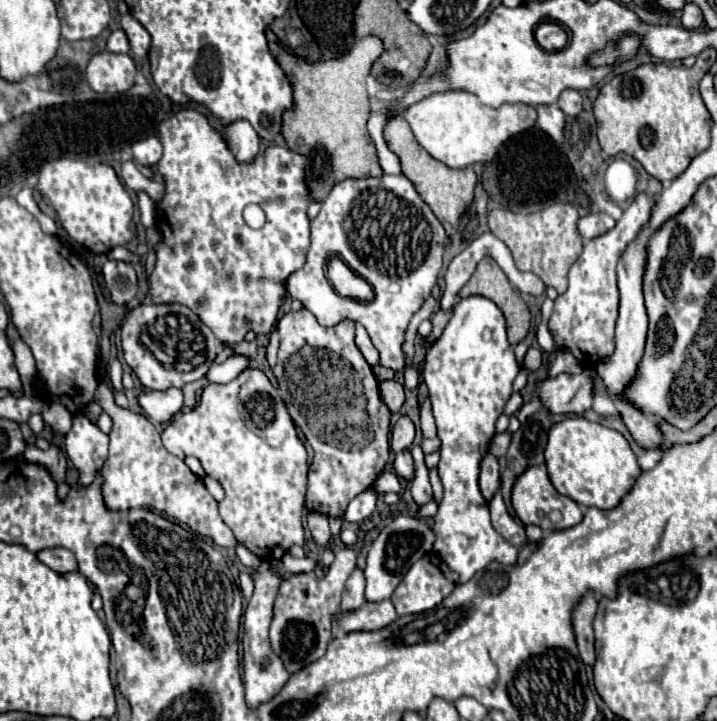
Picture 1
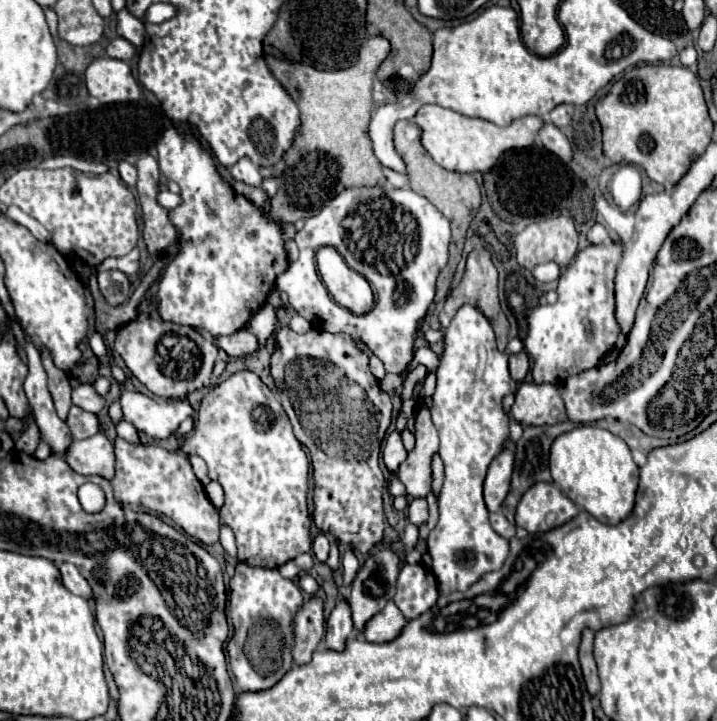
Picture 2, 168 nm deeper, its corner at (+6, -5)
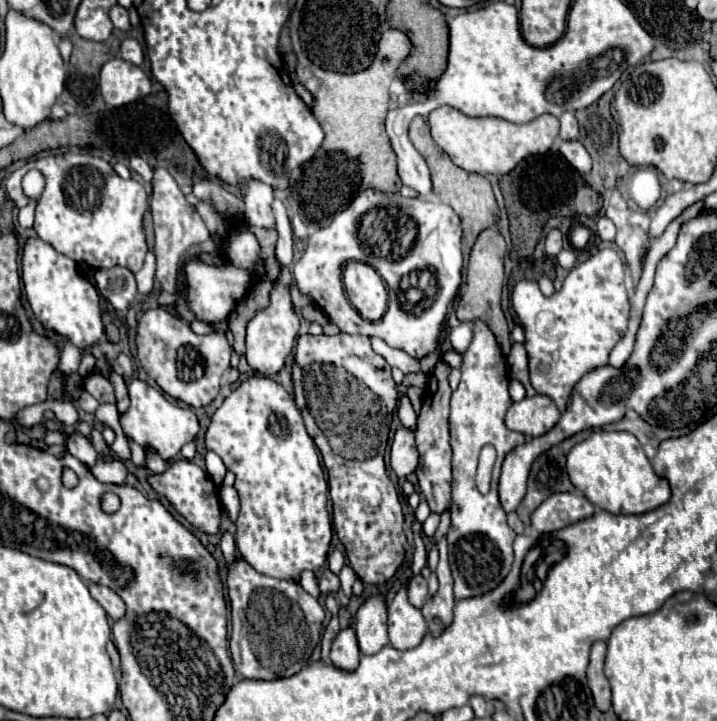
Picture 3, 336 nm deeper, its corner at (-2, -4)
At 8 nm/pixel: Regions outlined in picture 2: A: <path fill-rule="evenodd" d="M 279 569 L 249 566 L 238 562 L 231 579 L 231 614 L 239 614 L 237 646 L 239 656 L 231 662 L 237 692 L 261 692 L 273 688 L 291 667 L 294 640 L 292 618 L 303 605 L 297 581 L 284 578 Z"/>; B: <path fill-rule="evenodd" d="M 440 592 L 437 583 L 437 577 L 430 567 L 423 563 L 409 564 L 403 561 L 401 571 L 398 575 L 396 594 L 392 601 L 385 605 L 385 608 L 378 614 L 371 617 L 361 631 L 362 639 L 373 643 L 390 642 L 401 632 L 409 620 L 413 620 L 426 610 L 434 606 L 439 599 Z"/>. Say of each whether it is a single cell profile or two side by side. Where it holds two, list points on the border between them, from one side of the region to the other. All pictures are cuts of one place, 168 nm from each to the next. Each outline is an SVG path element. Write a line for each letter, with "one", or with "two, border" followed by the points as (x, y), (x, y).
A: one
B: two, border (392, 600), (399, 611), (407, 621)

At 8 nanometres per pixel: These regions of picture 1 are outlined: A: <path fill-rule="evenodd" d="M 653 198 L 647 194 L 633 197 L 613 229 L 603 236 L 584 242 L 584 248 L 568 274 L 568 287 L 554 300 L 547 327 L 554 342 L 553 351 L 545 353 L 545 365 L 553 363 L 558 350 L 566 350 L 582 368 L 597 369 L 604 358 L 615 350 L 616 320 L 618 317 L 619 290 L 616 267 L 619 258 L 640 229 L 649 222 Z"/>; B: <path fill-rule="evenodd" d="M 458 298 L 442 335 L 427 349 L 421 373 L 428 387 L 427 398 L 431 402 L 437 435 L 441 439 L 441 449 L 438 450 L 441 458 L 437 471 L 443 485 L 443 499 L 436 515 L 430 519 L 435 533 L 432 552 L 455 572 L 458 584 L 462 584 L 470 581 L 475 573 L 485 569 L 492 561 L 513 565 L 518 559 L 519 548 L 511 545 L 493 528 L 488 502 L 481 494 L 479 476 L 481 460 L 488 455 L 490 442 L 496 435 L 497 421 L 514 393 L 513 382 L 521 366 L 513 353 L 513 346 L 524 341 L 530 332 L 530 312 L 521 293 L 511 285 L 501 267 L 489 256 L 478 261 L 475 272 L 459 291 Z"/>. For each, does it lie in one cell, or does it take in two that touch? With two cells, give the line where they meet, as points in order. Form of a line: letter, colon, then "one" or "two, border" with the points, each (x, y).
A: one
B: two, border (459, 299), (470, 294), (488, 298), (502, 313), (505, 334), (512, 346)

